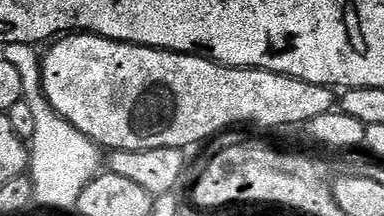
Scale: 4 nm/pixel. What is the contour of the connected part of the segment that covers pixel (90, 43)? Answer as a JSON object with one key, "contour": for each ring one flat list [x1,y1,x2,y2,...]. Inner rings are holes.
{"contour":[[72,32,52,41,46,50,42,97,59,115,69,120,73,128,108,151,190,148,221,133,226,126,239,126,242,122,252,122,263,130,279,130,282,126,302,127,317,120,317,116,332,113,337,106,336,91,330,86,309,84,268,70,222,66,197,54,178,54,172,50,109,40,96,34]]}

